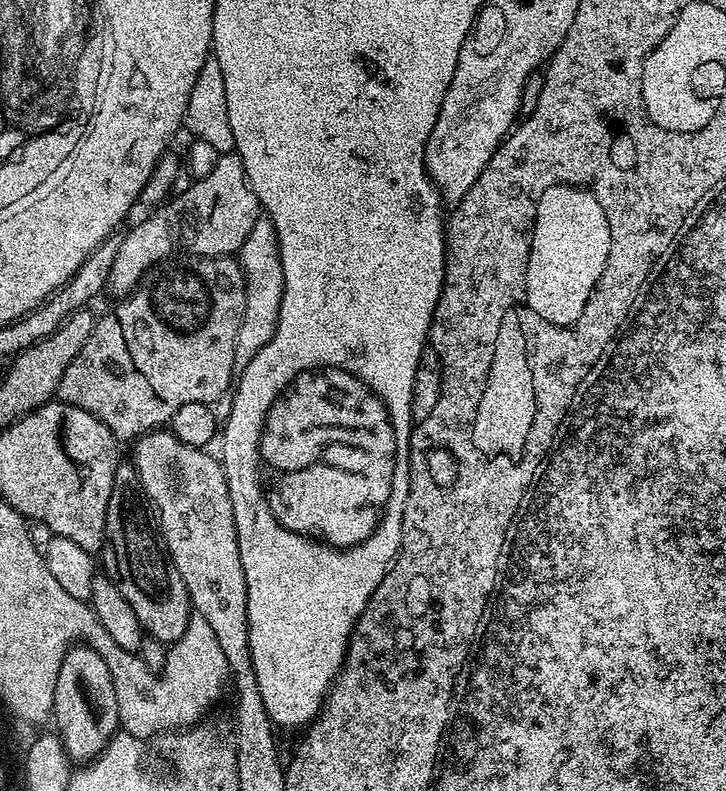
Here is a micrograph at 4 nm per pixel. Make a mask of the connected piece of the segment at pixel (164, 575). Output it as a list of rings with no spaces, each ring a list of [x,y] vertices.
[[[120,462],[116,466],[114,486],[110,490],[110,502],[106,506],[103,556],[108,563],[107,575],[118,586],[122,598],[130,602],[134,614],[138,614],[138,622],[144,627],[145,633],[167,646],[182,638],[182,634],[186,634],[188,621],[194,615],[192,600],[188,597],[186,582],[182,582],[182,574],[178,574],[174,562],[168,557],[168,547],[164,535],[160,532],[160,521],[156,519],[156,510],[152,506],[152,501],[144,495],[144,490],[140,486],[140,475],[132,462],[126,464]]]

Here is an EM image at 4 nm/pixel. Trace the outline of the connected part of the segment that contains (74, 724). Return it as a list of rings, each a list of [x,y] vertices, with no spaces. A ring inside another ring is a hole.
[[[83,642],[68,649],[62,658],[62,666],[58,666],[52,711],[57,724],[55,727],[64,743],[64,751],[68,753],[69,761],[95,760],[120,728],[114,678],[110,676],[110,666],[104,661],[102,654],[98,654]]]

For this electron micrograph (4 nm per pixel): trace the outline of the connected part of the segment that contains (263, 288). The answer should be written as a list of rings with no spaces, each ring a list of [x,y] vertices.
[[[267,215],[259,216],[254,222],[254,230],[246,234],[246,242],[242,242],[238,259],[240,269],[244,271],[244,293],[246,294],[244,321],[242,326],[238,326],[238,342],[236,343],[236,366],[237,369],[242,370],[252,361],[254,354],[262,350],[266,342],[272,340],[282,302],[284,279],[282,278],[280,243],[272,221]]]

